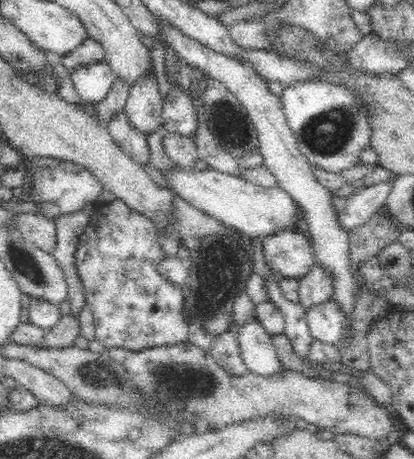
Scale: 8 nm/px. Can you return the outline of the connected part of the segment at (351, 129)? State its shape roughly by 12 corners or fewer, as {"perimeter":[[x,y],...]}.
{"perimeter":[[349,83],[285,88],[309,164],[337,174],[371,147],[374,104]]}

